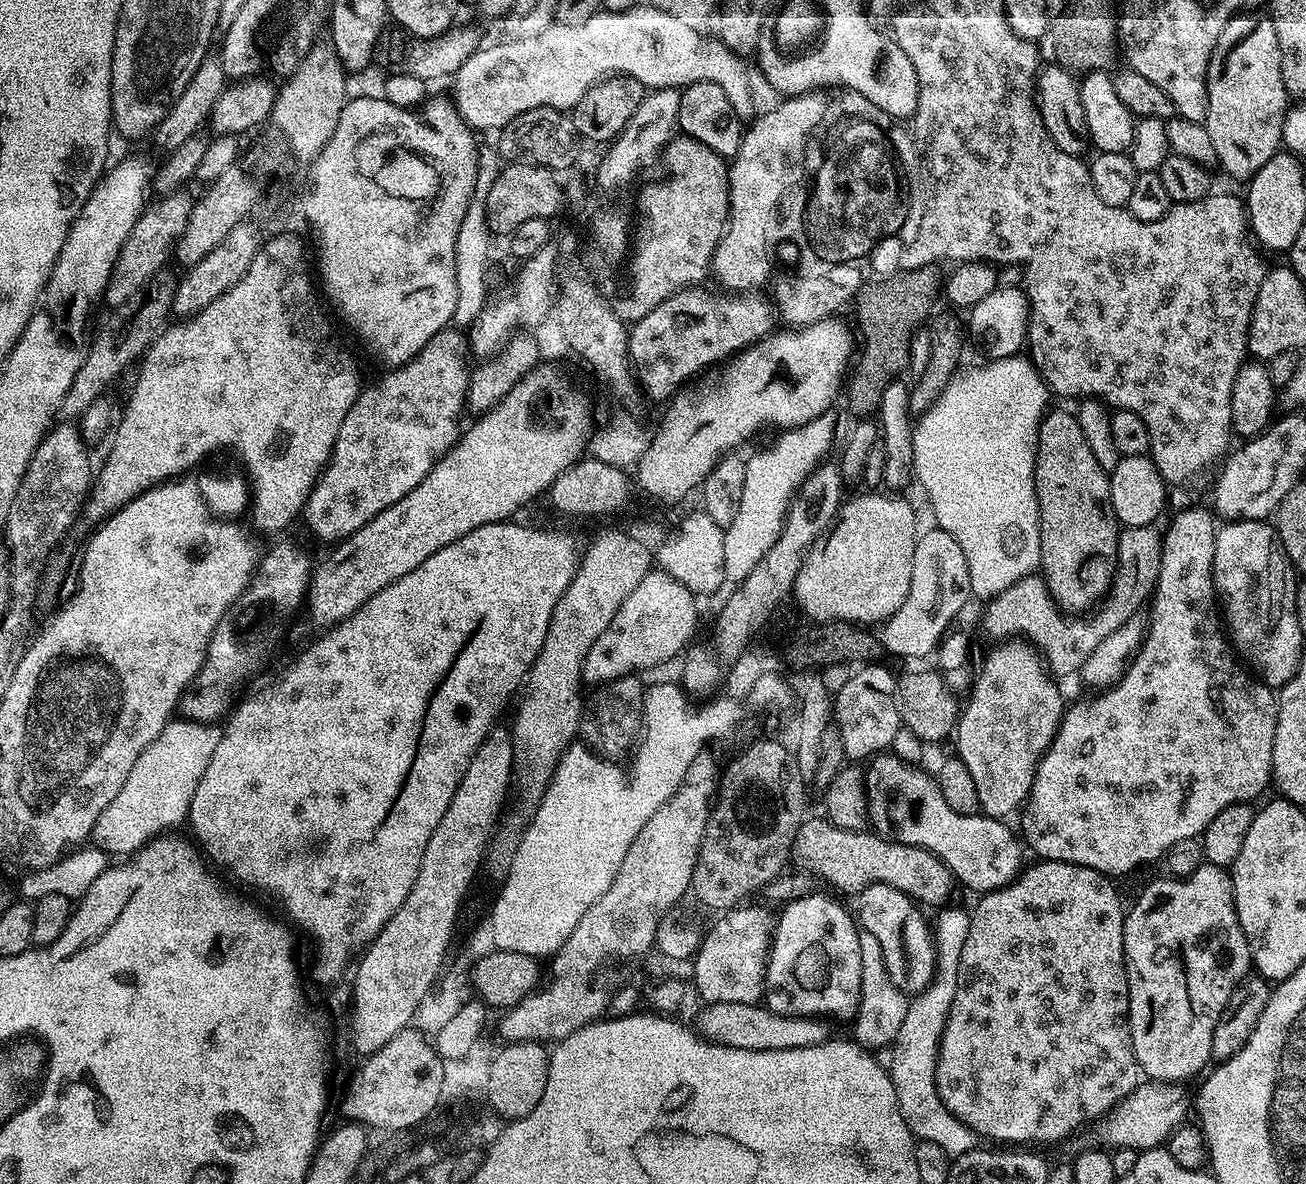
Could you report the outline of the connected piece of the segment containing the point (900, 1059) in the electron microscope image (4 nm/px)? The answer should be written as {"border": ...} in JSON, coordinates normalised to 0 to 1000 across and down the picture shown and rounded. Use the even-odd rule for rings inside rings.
{"border":[[[724,767],[717,777],[715,785],[715,818],[712,830],[701,843],[696,845],[694,859],[681,883],[680,906],[685,921],[688,939],[701,962],[717,965],[729,978],[743,972],[747,965],[747,957],[736,946],[730,944],[717,927],[716,921],[717,890],[721,871],[726,858],[730,836],[733,835],[734,813],[742,788],[743,773],[735,767]]]}

